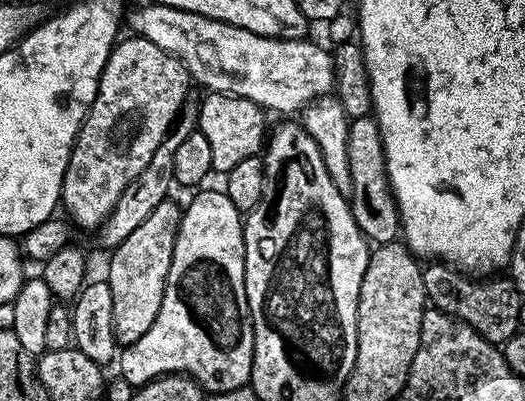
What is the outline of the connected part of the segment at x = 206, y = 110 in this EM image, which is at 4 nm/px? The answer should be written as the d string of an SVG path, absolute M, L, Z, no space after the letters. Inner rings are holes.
M210 92L208 96L201 105L201 114L197 117L198 123L201 124L198 125L199 132L207 135L214 170L218 174L221 172L221 175L228 175L235 166L243 163L243 159L251 159L262 152L267 141L267 113L261 106L251 103L251 99L215 92Z

